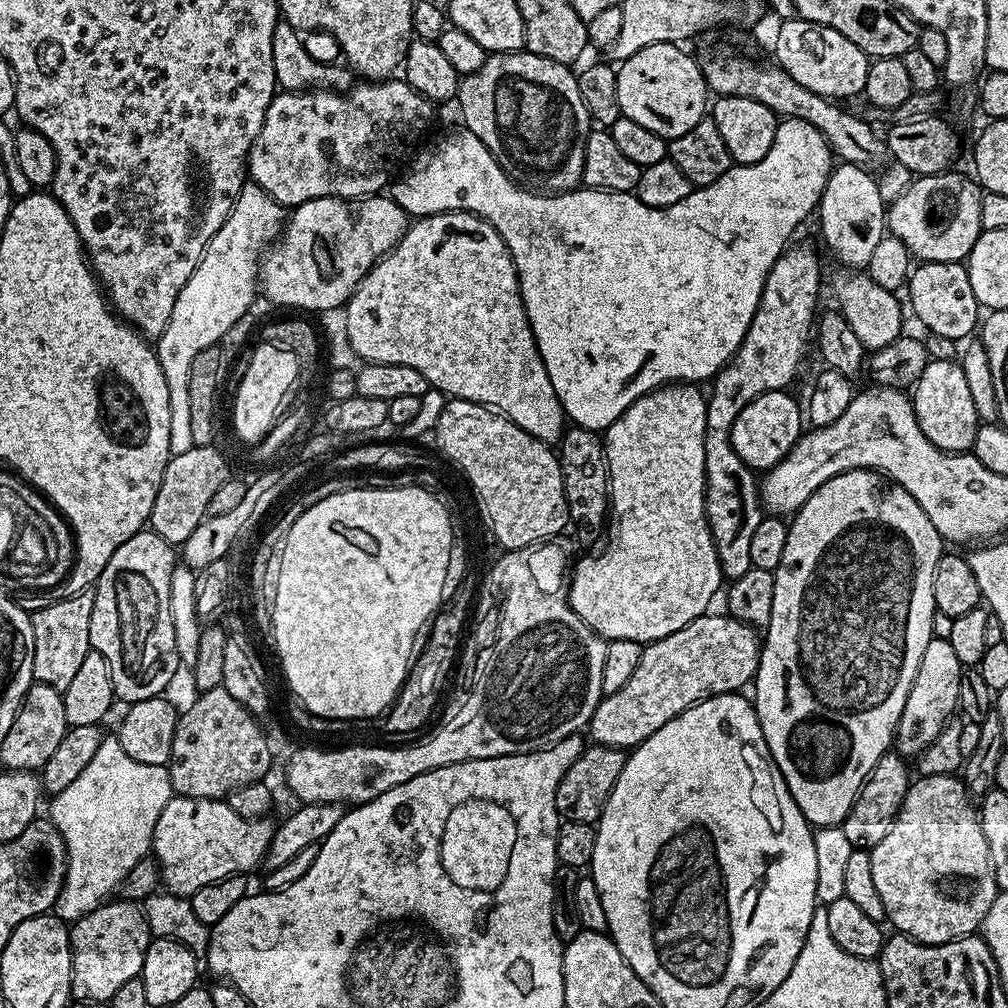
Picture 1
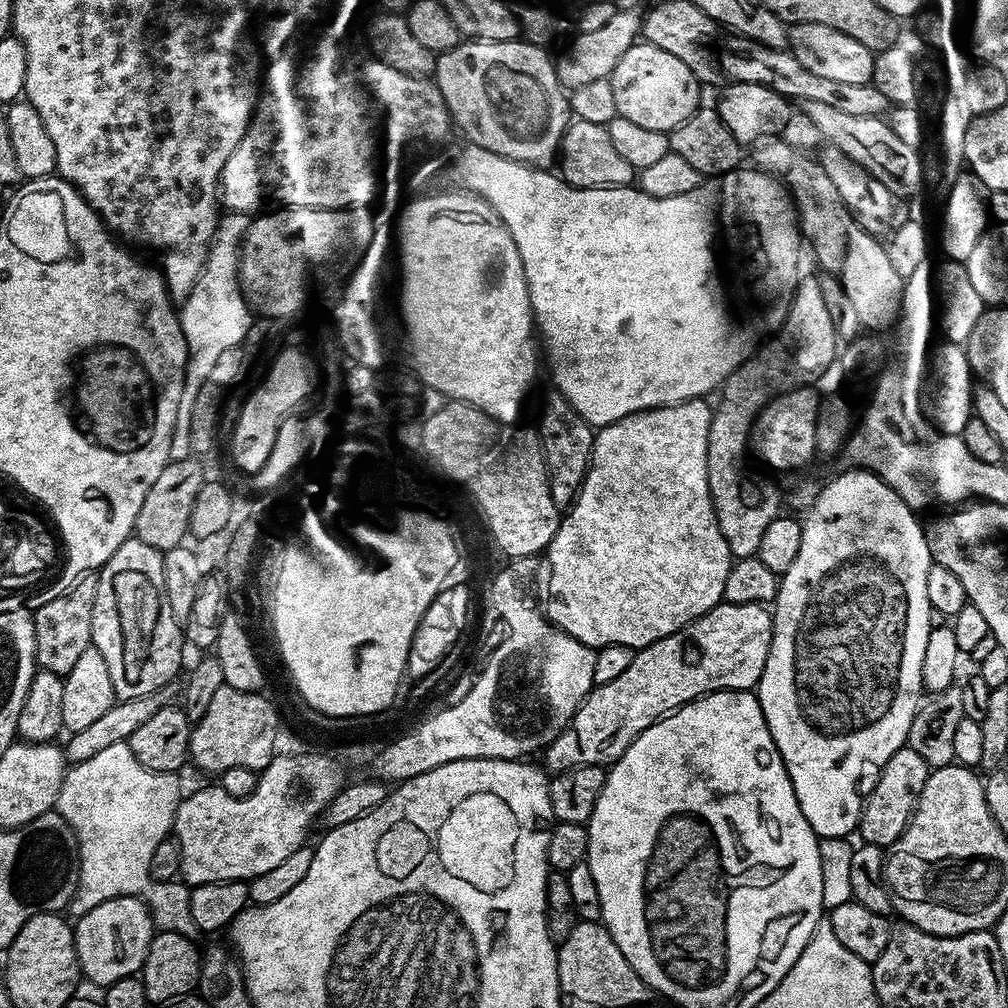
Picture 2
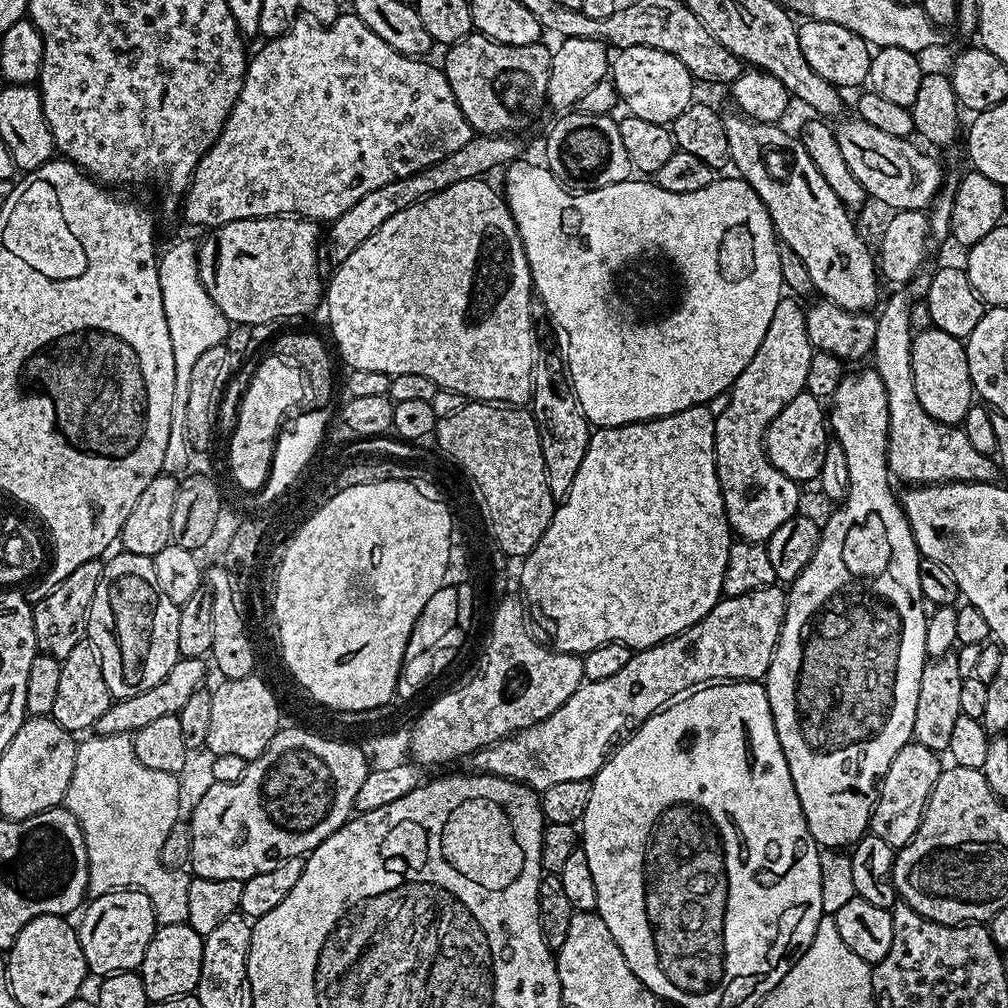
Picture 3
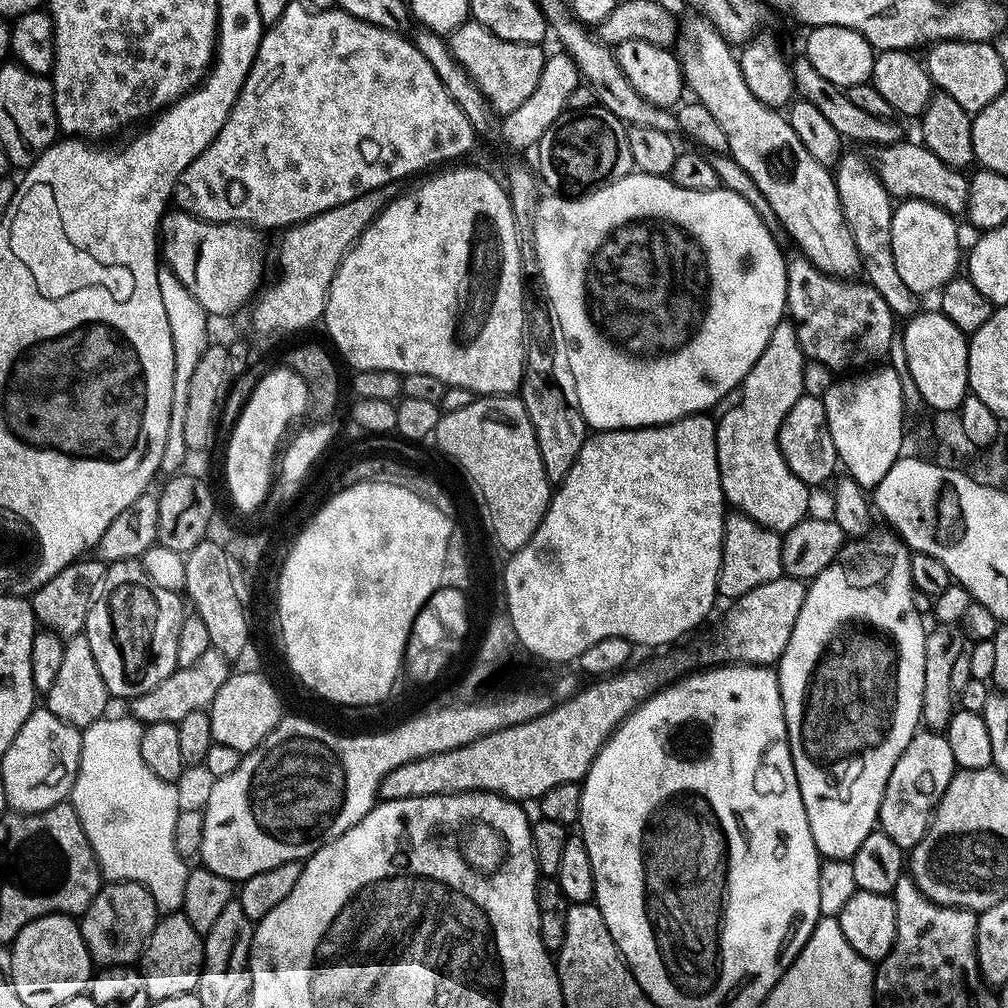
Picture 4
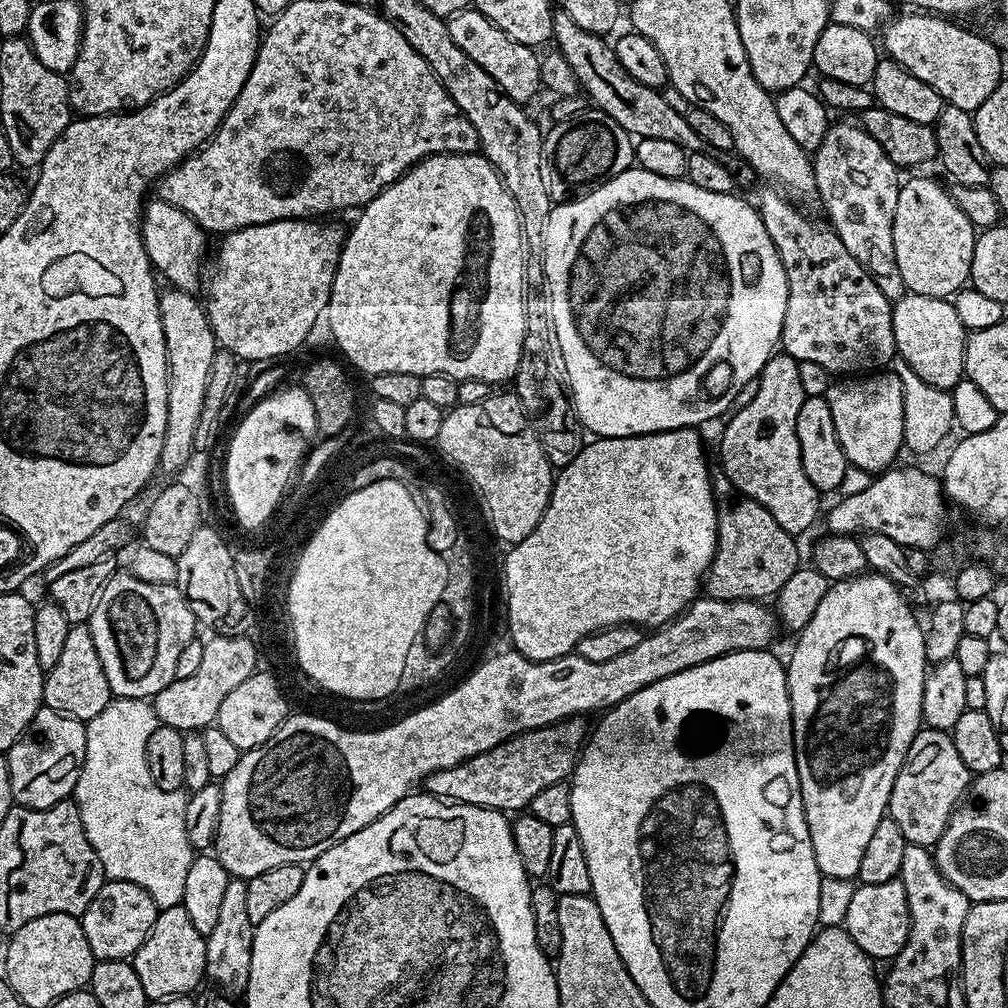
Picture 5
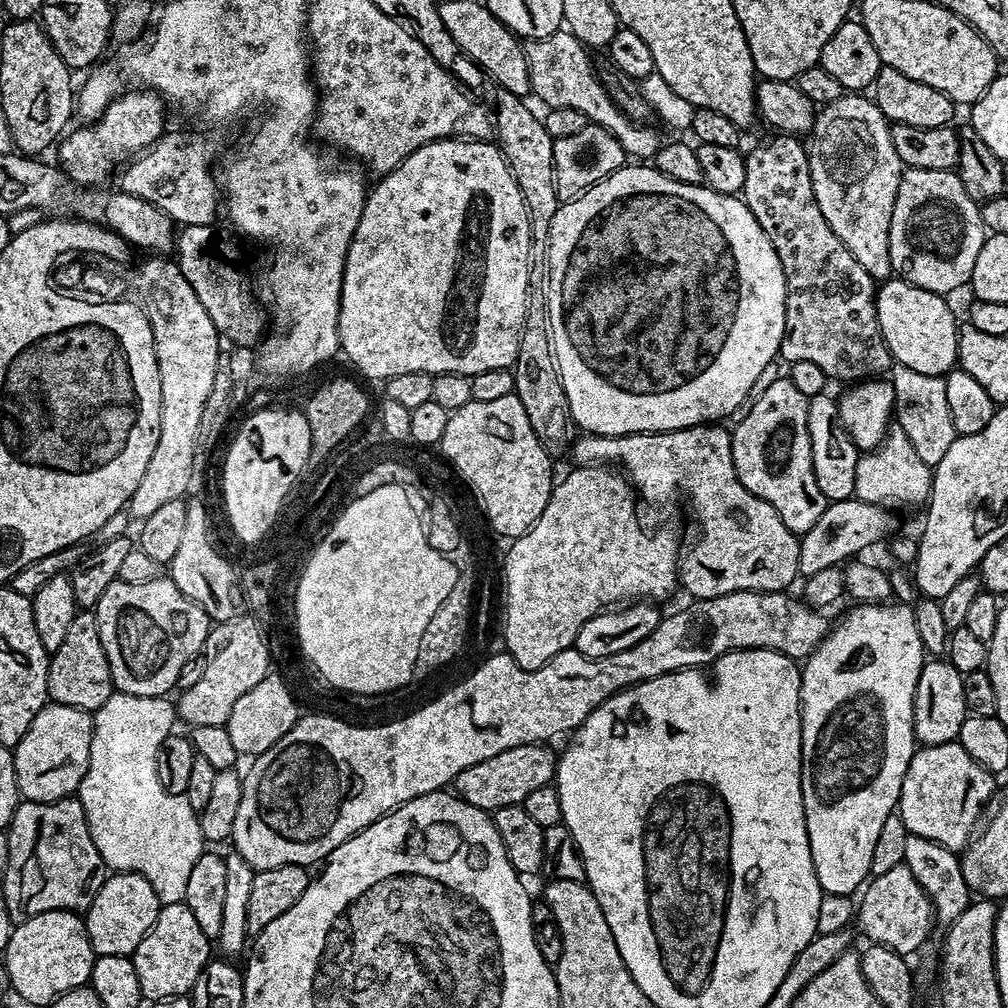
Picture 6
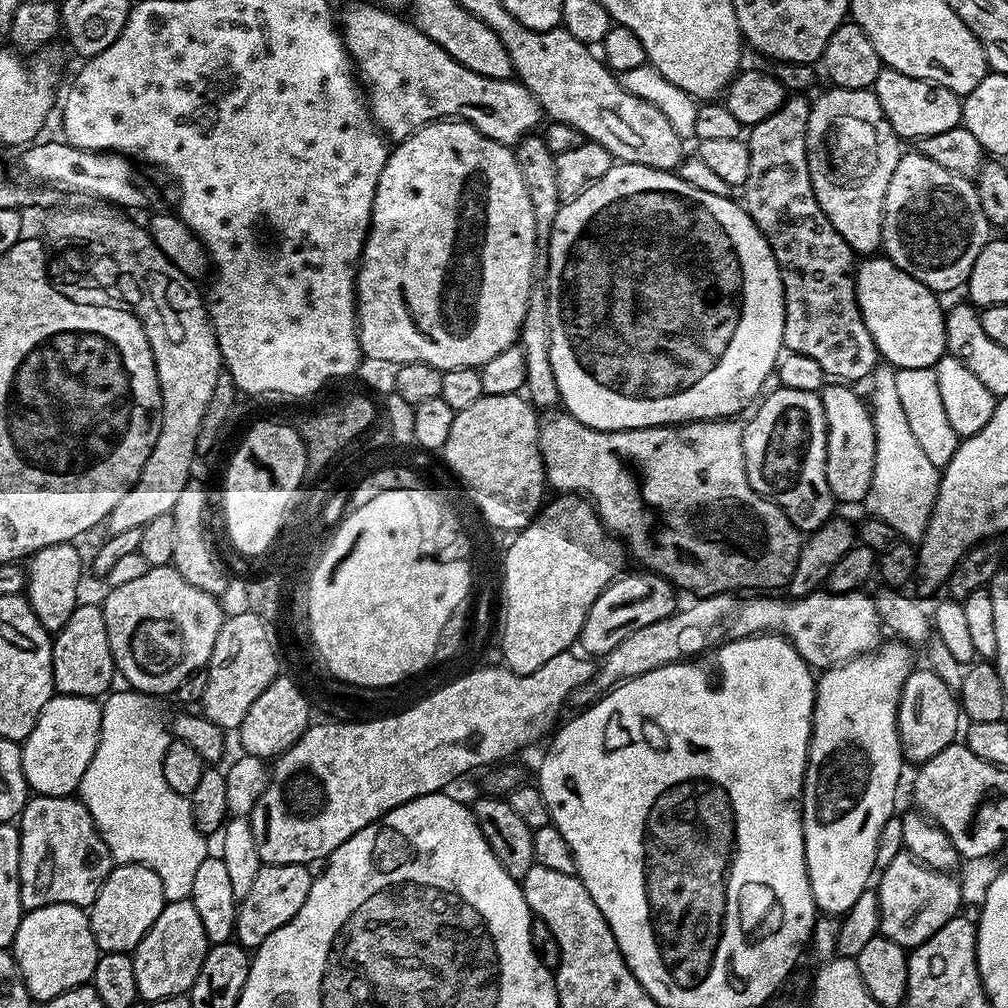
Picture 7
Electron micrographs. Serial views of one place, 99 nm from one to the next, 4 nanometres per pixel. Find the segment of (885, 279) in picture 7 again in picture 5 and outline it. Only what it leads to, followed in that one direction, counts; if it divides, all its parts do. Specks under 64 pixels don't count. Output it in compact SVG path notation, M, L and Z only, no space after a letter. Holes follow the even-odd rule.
M905 294L892 305L894 342L898 356L930 386L950 390L964 376L966 329L954 314L951 299Z

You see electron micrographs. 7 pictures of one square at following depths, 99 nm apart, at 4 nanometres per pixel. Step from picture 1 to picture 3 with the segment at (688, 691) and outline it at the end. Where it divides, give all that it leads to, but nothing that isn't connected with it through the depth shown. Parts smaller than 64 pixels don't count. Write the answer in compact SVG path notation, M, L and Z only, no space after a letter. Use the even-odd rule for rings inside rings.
M780 586L759 588L741 596L724 596L713 606L710 614L706 614L706 618L685 632L679 632L660 644L633 651L630 662L626 662L625 668L618 670L614 678L589 680L581 684L578 690L574 690L574 694L570 694L570 698L566 698L566 702L562 702L562 706L558 706L558 710L554 710L554 714L550 714L550 718L542 718L542 722L534 726L518 730L505 740L478 749L470 757L471 771L513 780L516 784L535 788L537 793L555 786L557 782L591 781L596 771L612 755L617 741L627 740L655 712L673 703L681 694L713 682L763 681L767 677L772 655L776 653L787 605L788 597L785 589Z

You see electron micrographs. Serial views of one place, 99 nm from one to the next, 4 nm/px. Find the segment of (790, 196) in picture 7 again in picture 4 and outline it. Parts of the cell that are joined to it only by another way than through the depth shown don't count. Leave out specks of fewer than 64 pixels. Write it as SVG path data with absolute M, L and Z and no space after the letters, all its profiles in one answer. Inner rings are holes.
M789 255L786 260L788 266L786 312L791 323L796 326L796 337L805 357L808 360L822 362L822 366L832 369L836 374L852 374L883 361L888 355L892 338L897 335L898 324L890 306L886 306L882 294L878 294L878 290L874 290L867 282L855 284L857 281L852 278L828 276L822 270L815 268L804 255L795 255Z

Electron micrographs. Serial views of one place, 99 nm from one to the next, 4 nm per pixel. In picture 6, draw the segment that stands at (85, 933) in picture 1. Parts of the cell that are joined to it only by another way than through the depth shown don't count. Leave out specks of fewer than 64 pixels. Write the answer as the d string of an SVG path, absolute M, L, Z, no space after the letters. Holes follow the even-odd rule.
M112 872L98 890L94 902L86 909L83 917L88 928L88 937L96 956L131 956L138 942L146 938L146 934L154 926L162 905L158 894L154 894L154 886L142 878L137 872Z

